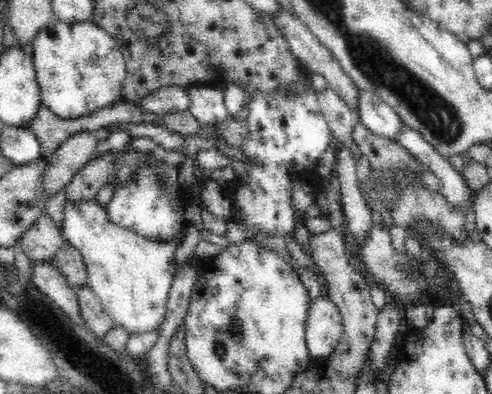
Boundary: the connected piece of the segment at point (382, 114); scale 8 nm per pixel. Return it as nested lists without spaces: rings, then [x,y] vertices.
[[[360,88],[358,109],[360,109],[358,112],[360,123],[377,136],[395,141],[398,132],[404,128],[400,116],[388,104],[378,95]]]

